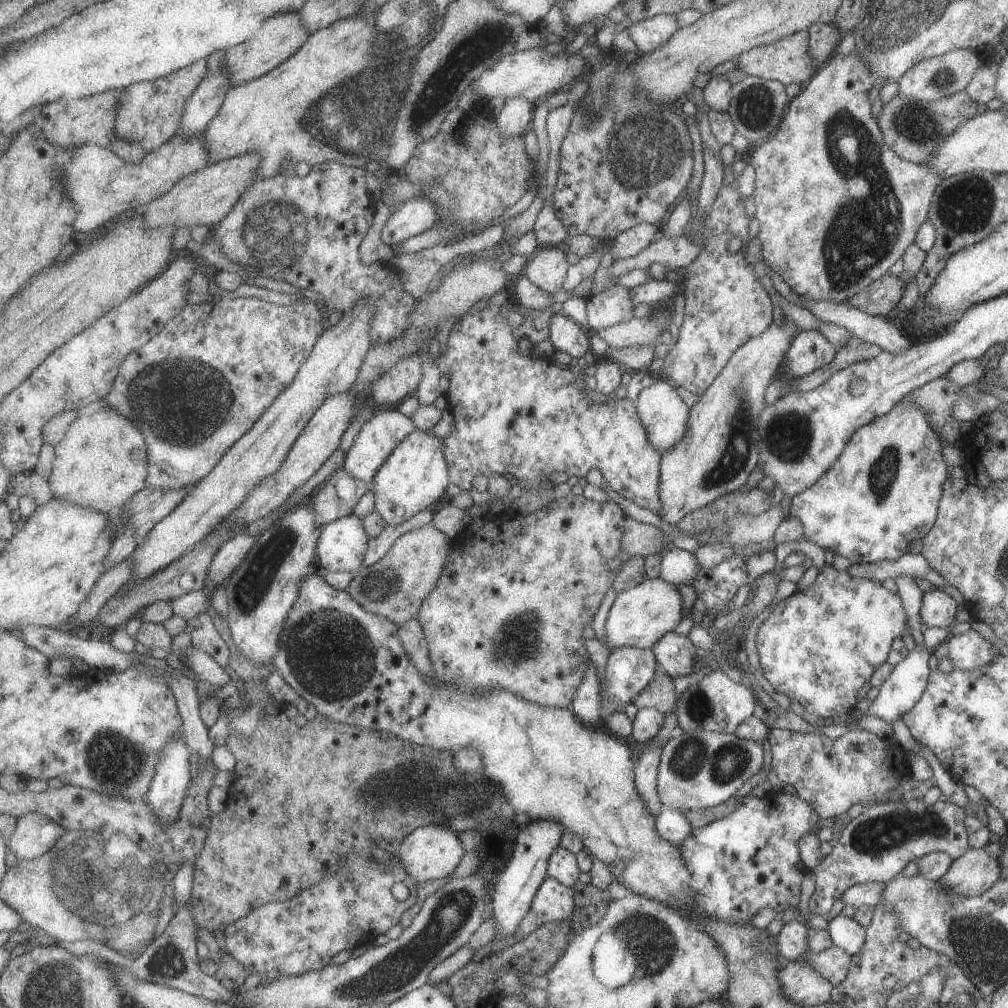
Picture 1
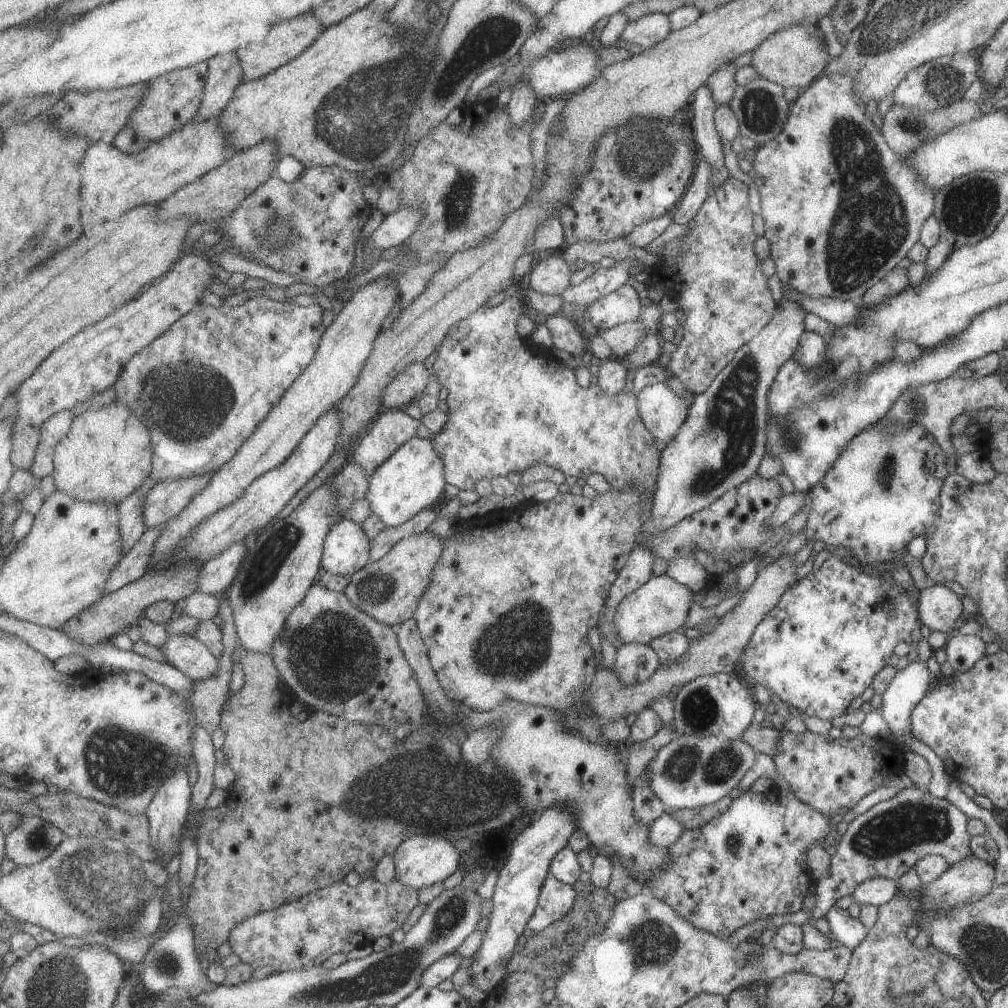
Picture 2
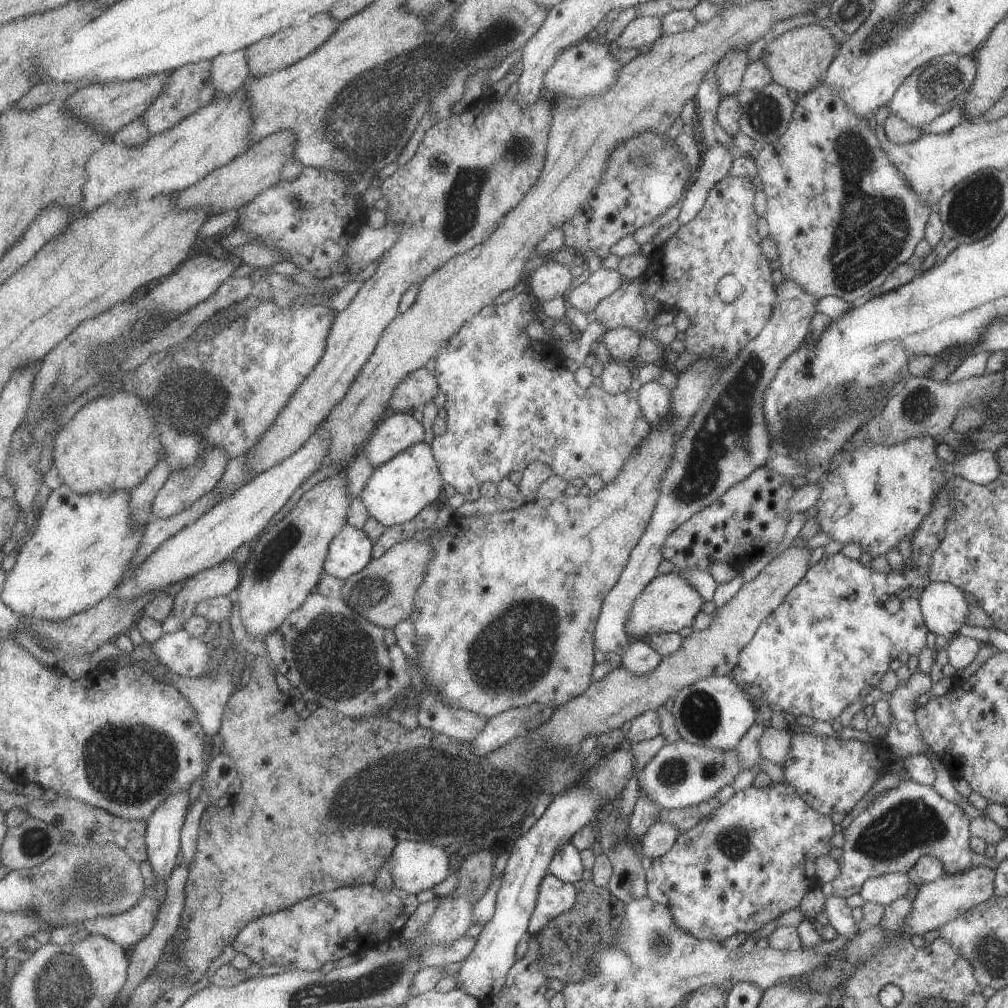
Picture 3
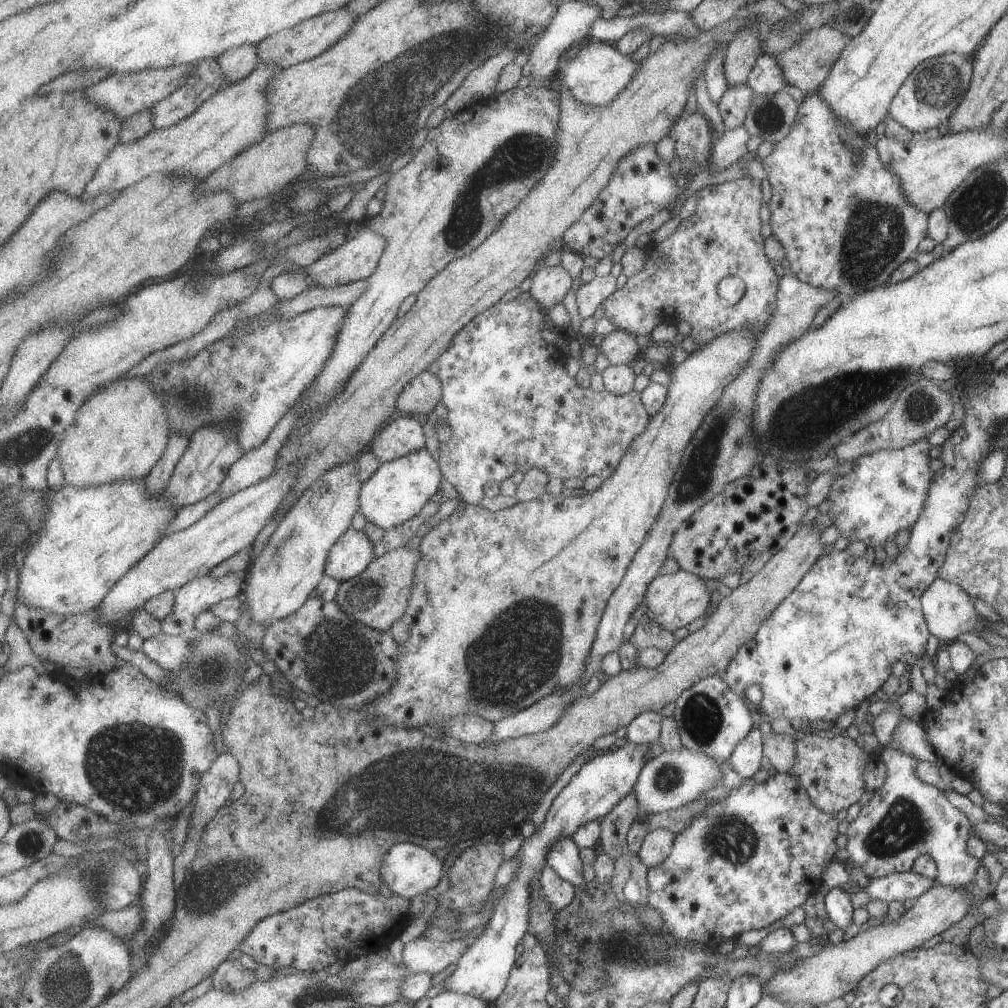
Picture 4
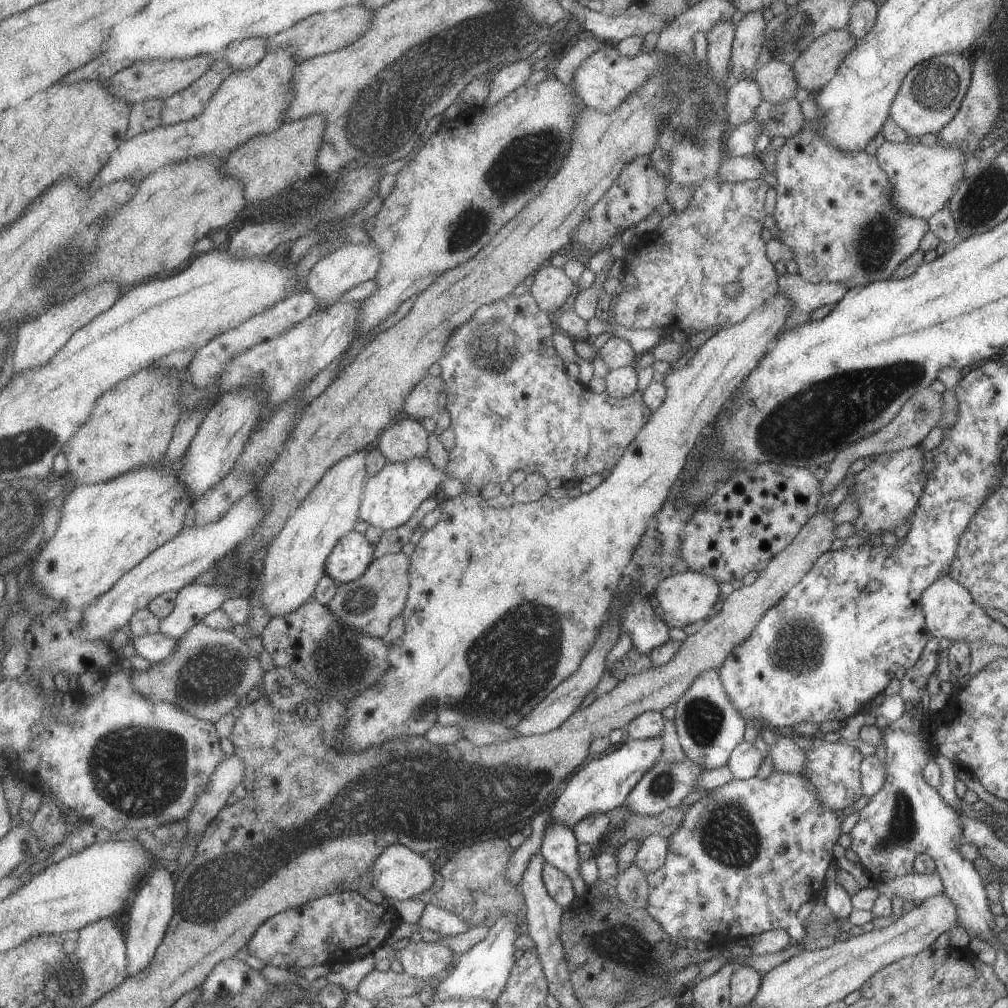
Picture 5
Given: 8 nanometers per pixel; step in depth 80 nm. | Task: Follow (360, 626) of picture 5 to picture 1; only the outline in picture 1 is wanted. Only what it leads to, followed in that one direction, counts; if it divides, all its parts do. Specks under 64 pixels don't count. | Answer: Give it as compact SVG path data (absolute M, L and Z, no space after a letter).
M431 523L403 532L380 560L371 566L361 567L353 574L346 592L367 612L387 618L399 626L416 618L421 602L435 588L451 543L452 541Z

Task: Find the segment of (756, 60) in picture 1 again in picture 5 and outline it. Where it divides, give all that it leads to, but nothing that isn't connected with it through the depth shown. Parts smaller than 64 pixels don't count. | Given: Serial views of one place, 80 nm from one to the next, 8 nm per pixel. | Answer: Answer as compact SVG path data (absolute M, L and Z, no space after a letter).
M828 30L818 36L792 62L791 66L800 88L813 96L829 82L841 61L855 46L855 37L847 30Z

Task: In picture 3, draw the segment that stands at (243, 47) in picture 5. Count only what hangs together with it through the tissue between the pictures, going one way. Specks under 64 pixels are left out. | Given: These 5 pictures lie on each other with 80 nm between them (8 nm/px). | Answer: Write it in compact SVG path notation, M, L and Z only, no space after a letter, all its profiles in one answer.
M237 49L226 55L219 55L212 61L213 80L219 94L217 97L230 95L241 85L245 84L250 70L244 49Z

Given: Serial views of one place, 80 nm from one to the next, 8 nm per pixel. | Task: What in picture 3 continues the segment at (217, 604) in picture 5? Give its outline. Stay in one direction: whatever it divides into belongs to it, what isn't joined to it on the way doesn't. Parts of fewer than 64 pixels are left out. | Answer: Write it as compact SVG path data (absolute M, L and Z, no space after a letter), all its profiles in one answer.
M227 560L187 579L184 587L177 591L172 613L162 622L164 632L169 634L185 629L202 601L232 596L240 584L240 571L241 566L237 566L233 560Z

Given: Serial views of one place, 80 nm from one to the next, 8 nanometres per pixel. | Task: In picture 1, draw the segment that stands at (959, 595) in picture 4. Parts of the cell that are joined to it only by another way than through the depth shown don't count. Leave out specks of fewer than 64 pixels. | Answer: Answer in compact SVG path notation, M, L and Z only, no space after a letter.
M941 589L929 590L923 593L922 606L919 610L922 624L927 627L946 628L954 625L957 602Z

